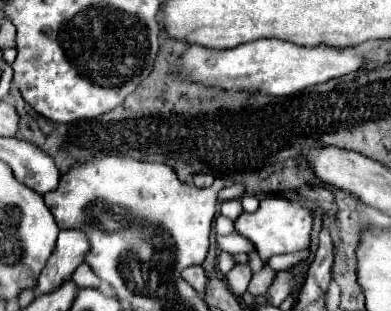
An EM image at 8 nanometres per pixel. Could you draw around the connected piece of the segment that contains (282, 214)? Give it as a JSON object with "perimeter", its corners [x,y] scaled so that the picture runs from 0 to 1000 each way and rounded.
{"perimeter":[[[685,630],[665,643],[665,669],[645,688],[614,688],[604,701],[604,746],[634,765],[675,849],[685,842],[691,823],[701,817],[737,817],[757,810],[772,797],[788,797],[793,785],[793,733],[798,733],[798,682],[757,650],[742,650],[737,637],[711,637],[711,630]]]}

